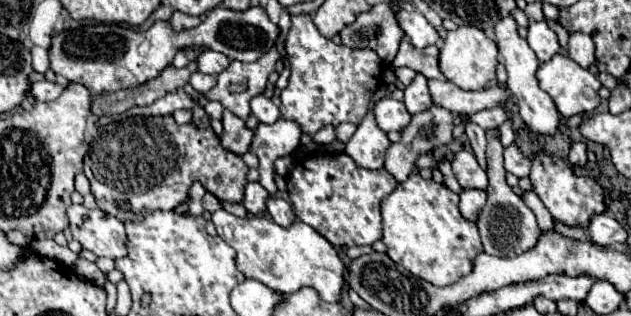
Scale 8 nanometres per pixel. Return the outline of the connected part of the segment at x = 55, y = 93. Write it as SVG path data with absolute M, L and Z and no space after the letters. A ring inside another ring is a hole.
M38 81L32 85L32 95L38 101L52 101L56 97L60 97L60 93L66 89L64 83L52 83L52 81Z

